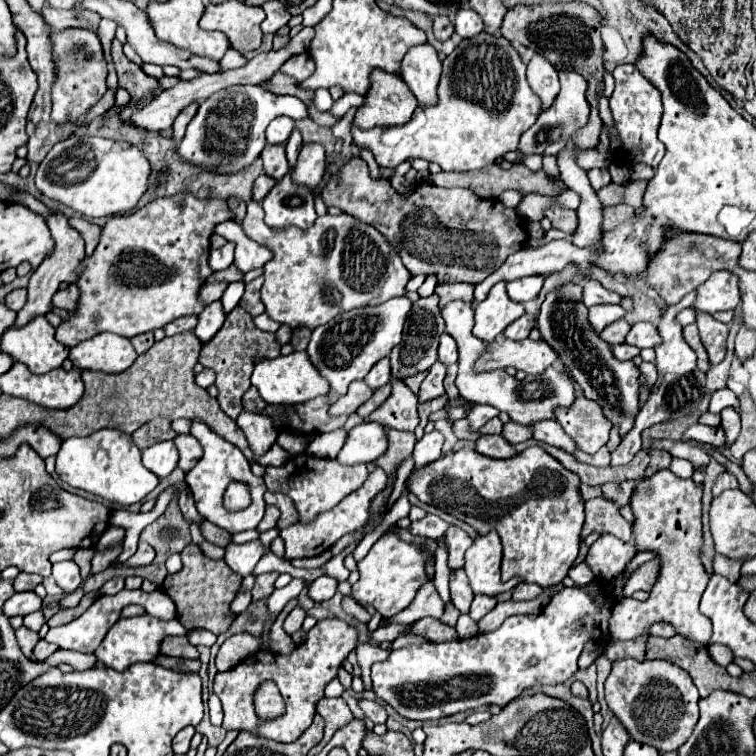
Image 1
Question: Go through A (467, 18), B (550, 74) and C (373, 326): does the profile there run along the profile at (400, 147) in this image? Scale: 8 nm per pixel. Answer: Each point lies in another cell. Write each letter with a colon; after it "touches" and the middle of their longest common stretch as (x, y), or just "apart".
A: touches (474, 36)
B: touches (532, 88)
C: apart

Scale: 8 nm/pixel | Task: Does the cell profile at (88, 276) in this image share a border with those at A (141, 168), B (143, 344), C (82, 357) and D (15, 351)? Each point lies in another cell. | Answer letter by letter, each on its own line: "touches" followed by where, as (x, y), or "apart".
A: touches (123, 213)
B: touches (141, 334)
C: touches (101, 333)
D: touches (60, 341)

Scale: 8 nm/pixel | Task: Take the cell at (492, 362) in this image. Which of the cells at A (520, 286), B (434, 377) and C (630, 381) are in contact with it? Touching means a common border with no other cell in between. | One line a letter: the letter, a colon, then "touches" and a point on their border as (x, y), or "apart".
A: apart
B: apart
C: touches (552, 349)

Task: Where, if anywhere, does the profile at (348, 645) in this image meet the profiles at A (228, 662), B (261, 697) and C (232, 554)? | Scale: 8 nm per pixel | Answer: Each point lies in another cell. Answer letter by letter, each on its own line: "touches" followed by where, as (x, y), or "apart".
A: touches (239, 661)
B: touches (280, 695)
C: apart

